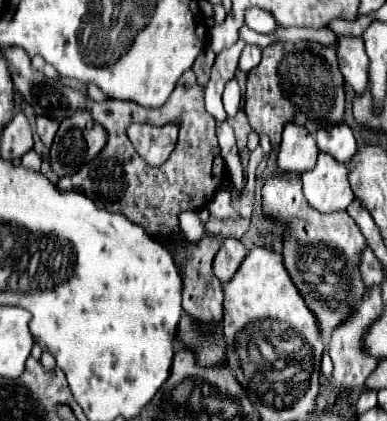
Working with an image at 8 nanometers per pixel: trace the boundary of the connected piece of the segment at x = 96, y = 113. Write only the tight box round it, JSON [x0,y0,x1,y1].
[68,69,228,243]

